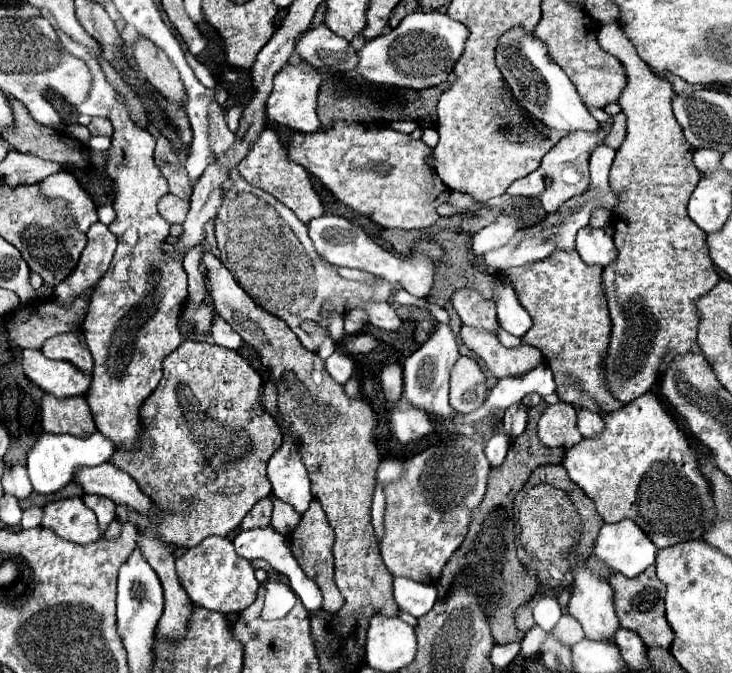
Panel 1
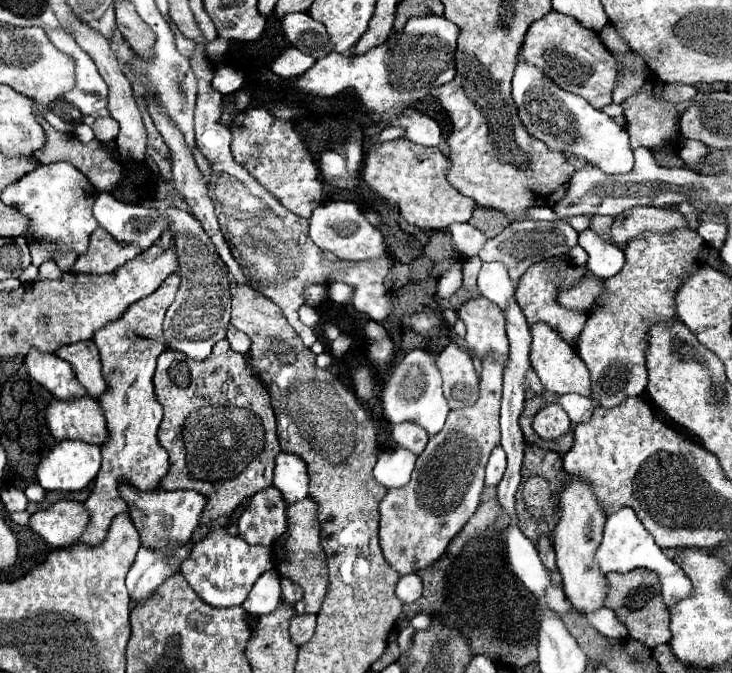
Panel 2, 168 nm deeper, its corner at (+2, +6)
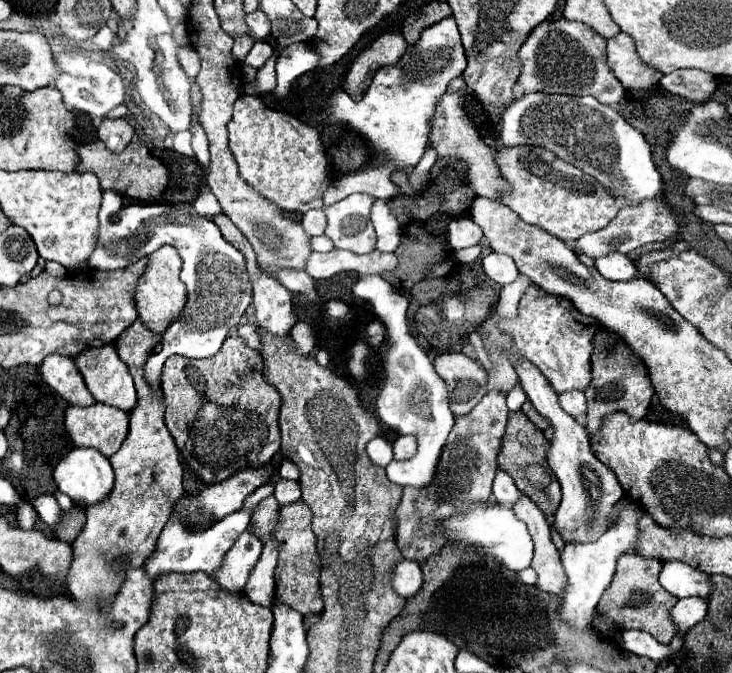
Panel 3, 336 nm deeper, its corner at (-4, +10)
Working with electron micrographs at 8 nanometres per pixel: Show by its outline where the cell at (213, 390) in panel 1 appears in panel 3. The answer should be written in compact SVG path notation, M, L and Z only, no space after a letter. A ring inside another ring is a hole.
M231 334L221 350L211 358L183 358L169 356L163 366L163 396L165 396L165 424L185 460L185 464L199 476L201 482L213 484L233 476L237 470L267 464L281 446L277 414L281 396L275 386L265 382L265 366L259 350L245 346L241 338Z

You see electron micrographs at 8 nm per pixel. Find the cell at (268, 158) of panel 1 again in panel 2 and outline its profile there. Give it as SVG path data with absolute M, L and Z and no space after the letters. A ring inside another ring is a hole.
M251 108L243 114L243 120L239 124L231 126L231 132L233 132L231 148L235 160L243 168L247 168L285 208L289 208L293 214L301 218L311 218L311 212L321 204L321 182L317 180L317 168L313 164L313 158L307 152L301 136L293 130L293 124L273 118L265 108Z

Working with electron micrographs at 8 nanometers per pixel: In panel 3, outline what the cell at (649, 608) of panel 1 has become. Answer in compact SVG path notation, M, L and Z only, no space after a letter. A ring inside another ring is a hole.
M623 554L617 560L617 572L613 576L613 582L609 590L601 596L601 602L597 606L599 614L605 614L613 620L613 624L621 630L645 630L649 632L657 642L669 644L675 636L675 624L669 616L671 608L675 606L677 598L671 596L663 586L659 584L659 572L661 562L659 560L647 560L637 554Z

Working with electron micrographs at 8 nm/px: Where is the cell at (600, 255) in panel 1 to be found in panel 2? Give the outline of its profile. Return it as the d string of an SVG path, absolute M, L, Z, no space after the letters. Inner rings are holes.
M593 230L579 232L579 246L587 252L587 268L593 272L595 278L611 278L617 274L617 270L623 268L623 250L619 246L613 246L611 242L605 242L603 236L593 234Z

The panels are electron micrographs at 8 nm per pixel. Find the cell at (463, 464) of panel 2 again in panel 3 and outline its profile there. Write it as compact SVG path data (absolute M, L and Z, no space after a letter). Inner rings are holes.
M489 392L483 396L483 400L467 414L455 418L455 426L447 438L447 444L443 448L443 456L439 462L439 472L435 482L427 490L417 490L407 486L403 490L401 504L397 508L397 548L401 550L403 558L423 562L431 554L435 554L447 538L443 534L427 538L419 532L421 520L433 518L433 522L441 522L455 514L457 510L463 510L471 502L487 502L491 498L491 484L497 472L497 454L501 448L501 438L507 424L507 406L505 396L499 392Z

